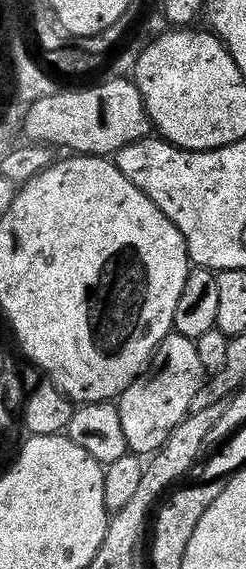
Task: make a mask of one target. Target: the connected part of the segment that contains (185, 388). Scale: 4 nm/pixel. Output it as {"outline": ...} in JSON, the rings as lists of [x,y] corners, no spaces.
{"outline":[[[176,332],[167,335],[145,373],[134,380],[131,388],[122,392],[116,403],[130,451],[137,456],[156,454],[171,432],[175,432],[181,421],[189,417],[191,400],[195,400],[199,388],[206,381],[207,375],[203,363],[199,361],[196,341]]]}

